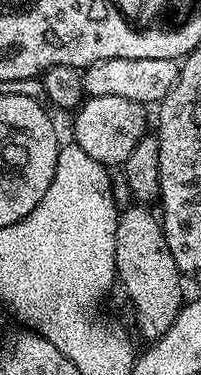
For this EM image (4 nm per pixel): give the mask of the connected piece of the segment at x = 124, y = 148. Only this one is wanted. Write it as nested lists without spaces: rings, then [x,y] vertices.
[[[91,96],[84,100],[81,108],[73,113],[74,136],[73,143],[96,158],[96,162],[107,166],[125,165],[128,154],[136,150],[136,142],[147,135],[147,109],[140,102],[132,102],[128,98],[112,98],[111,96]]]

